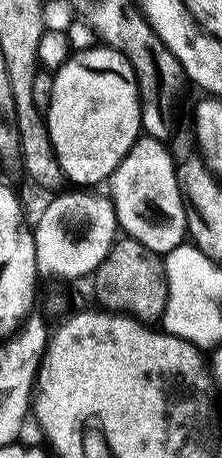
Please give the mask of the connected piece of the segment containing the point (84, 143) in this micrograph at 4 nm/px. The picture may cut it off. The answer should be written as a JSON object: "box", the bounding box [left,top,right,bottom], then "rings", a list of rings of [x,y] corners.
{"box":[44,49,143,189],"rings":[[[100,49],[101,51],[85,51],[81,55],[81,59],[76,59],[76,57],[70,58],[68,62],[62,64],[61,67],[56,68],[55,74],[53,75],[53,87],[50,89],[50,97],[47,100],[47,110],[44,112],[45,125],[47,130],[49,130],[50,145],[53,147],[53,156],[57,160],[58,169],[61,170],[62,176],[66,180],[70,179],[70,184],[76,185],[81,189],[89,189],[94,185],[92,183],[104,184],[106,180],[112,176],[113,171],[117,166],[123,161],[123,157],[127,154],[131,148],[133,148],[134,143],[137,142],[139,136],[143,131],[143,124],[141,122],[141,95],[137,92],[137,82],[133,76],[133,70],[131,65],[126,63],[124,59],[121,58],[121,54],[118,51],[110,51],[108,49]]]}

